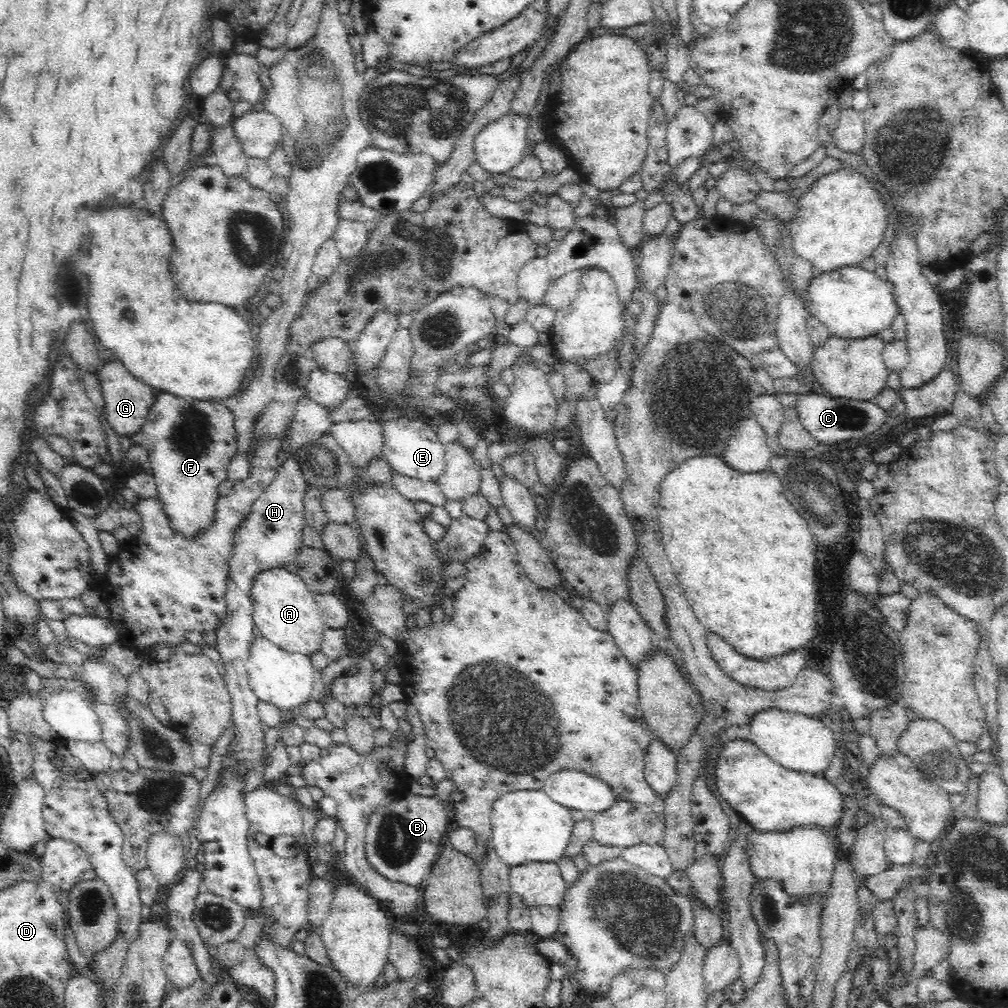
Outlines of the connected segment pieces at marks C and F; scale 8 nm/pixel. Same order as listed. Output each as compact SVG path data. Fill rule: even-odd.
M808 392L797 400L800 420L806 430L820 443L832 445L854 439L866 439L870 432L885 428L889 414L874 402L856 399L826 397L820 393Z
M156 392L140 433L149 454L149 473L155 479L159 502L166 504L174 528L186 535L202 531L214 514L218 486L227 480L224 467L237 451L232 413L222 402L192 401Z

